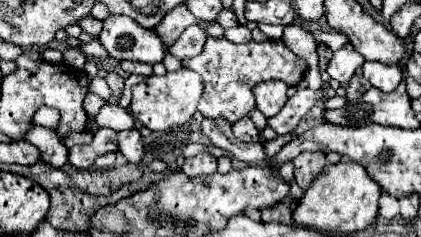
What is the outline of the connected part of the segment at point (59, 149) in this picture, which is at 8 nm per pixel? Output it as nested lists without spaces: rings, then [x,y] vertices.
[[[32,127],[24,139],[40,149],[42,161],[54,167],[62,167],[68,161],[68,149],[62,145],[62,139],[56,135],[56,131],[46,127]]]

